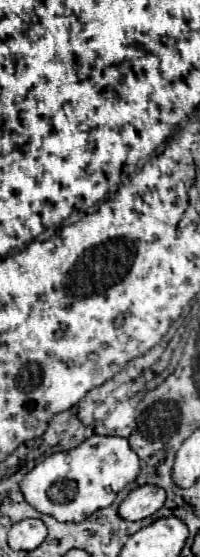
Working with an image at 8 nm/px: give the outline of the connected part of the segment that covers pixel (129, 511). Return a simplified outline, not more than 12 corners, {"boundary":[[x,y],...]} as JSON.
{"boundary":[[150,484],[126,496],[124,520],[144,520],[164,506],[166,492]]}

